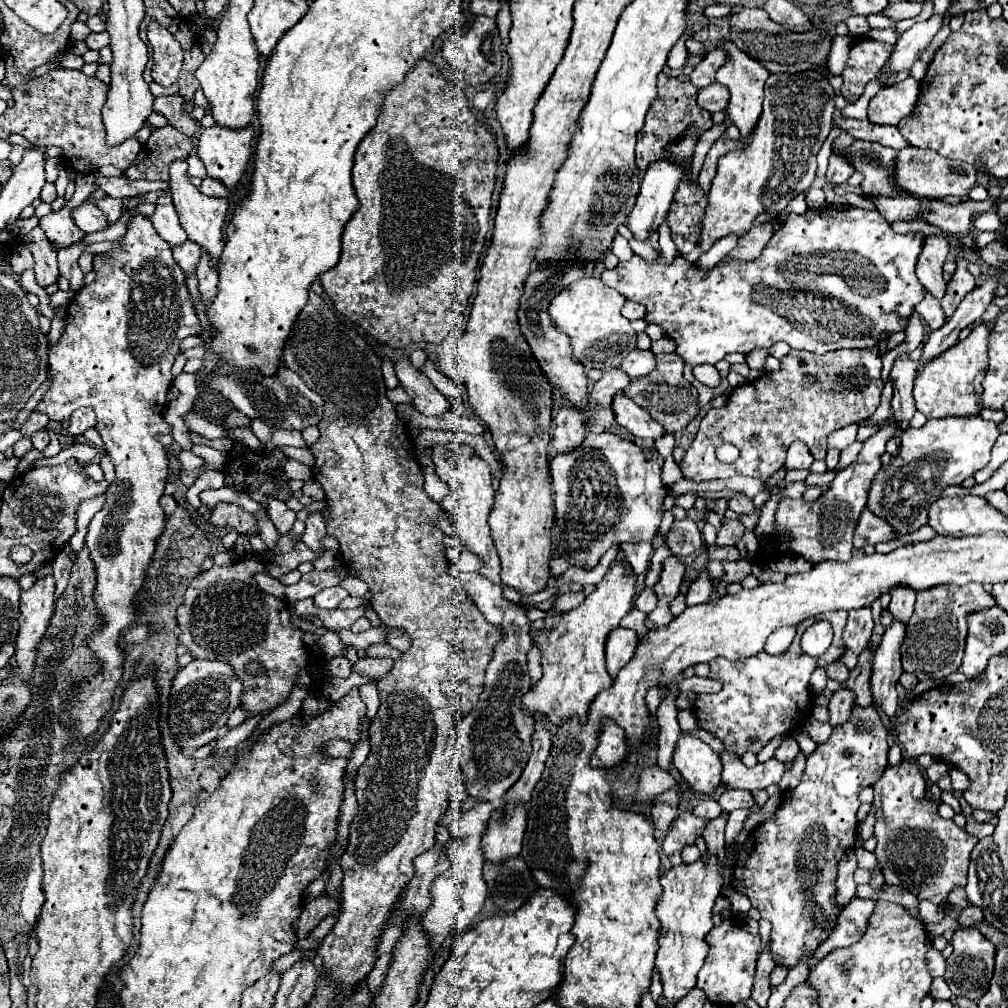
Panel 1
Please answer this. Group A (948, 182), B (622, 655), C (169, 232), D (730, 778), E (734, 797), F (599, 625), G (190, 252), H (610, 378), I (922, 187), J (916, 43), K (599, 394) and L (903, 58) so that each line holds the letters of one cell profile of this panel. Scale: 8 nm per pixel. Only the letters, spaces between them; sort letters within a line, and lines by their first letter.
A I
B
C
D
E
F
G
H K
J L

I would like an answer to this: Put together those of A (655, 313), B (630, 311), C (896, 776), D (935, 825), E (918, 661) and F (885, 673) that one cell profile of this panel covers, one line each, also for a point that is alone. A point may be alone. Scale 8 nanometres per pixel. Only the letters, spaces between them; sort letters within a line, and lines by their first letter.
A
B
C D
E
F

